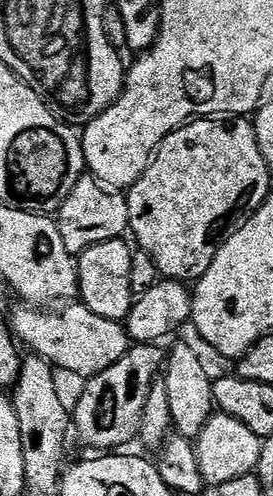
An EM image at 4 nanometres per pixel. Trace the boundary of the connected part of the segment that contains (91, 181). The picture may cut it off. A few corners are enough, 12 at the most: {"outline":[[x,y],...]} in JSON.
{"outline":[[83,174],[56,212],[77,257],[129,232],[126,195]]}

